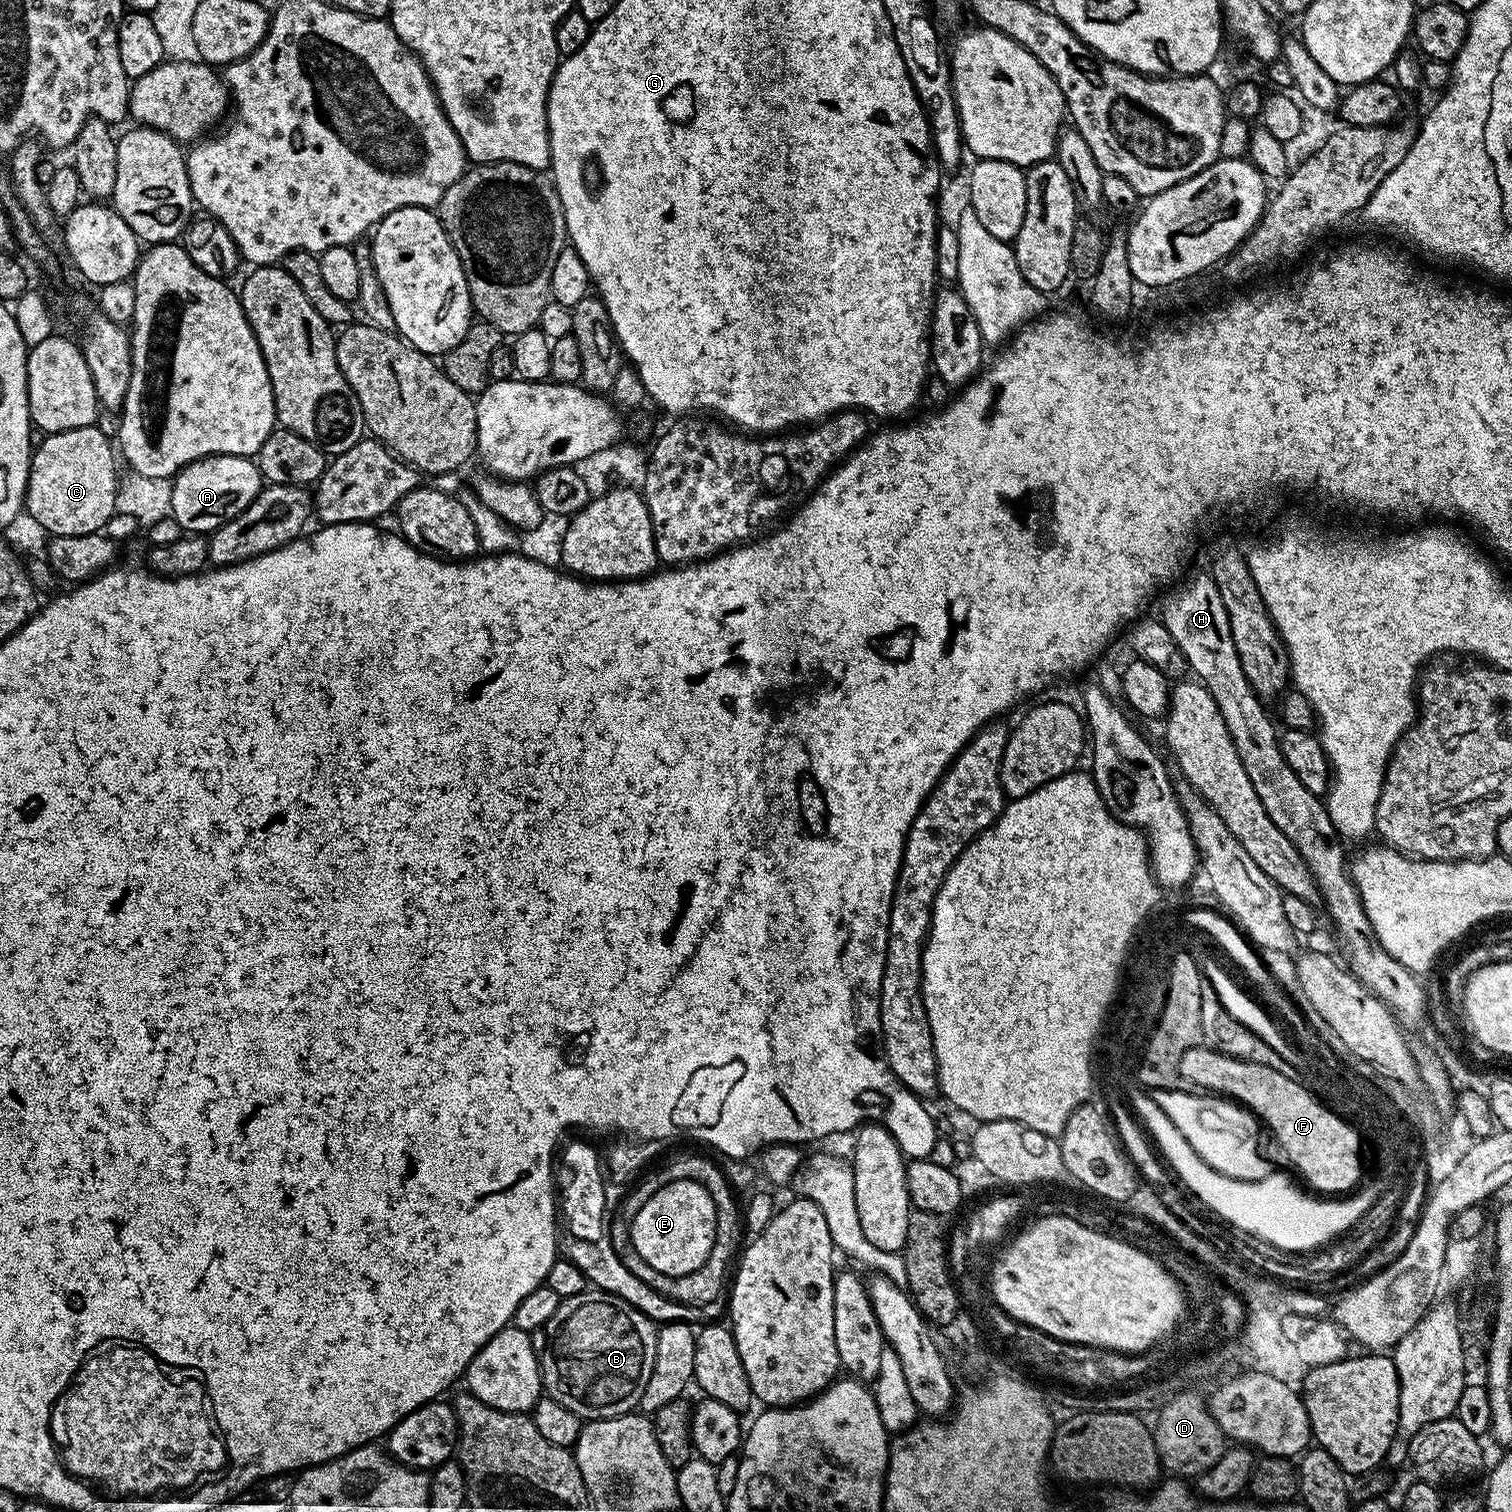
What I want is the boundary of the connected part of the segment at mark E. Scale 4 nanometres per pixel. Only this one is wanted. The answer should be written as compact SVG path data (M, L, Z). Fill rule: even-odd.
M675 1180L644 1201L632 1220L632 1245L654 1270L667 1276L690 1274L706 1262L716 1237L714 1198L696 1180Z

